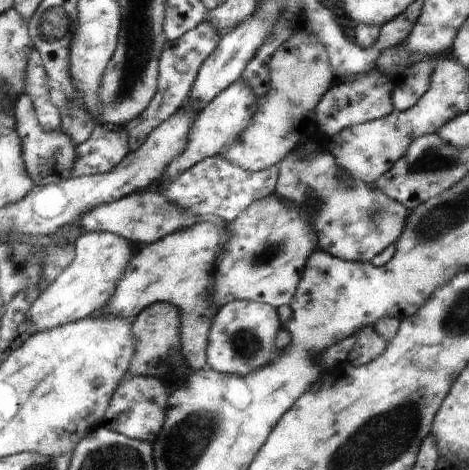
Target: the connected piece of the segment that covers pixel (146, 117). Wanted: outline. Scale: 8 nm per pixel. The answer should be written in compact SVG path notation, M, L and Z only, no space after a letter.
M205 20L196 25L194 29L187 31L180 39L176 41L168 41L164 43L164 49L159 57L159 76L157 77L157 90L154 97L150 100L148 107L132 119L126 126L125 131L129 136L129 149L132 153L141 147L143 140L148 137L162 123L169 117L172 117L182 103L188 99L192 85L198 75L199 69L202 67L205 59L212 51L216 51L216 45L220 43L220 39L224 37L224 31L214 29L210 23Z

